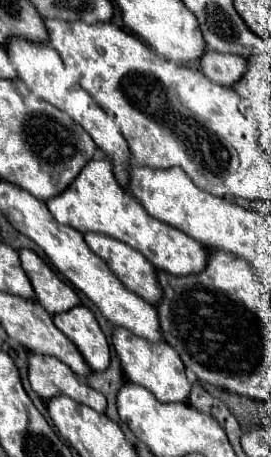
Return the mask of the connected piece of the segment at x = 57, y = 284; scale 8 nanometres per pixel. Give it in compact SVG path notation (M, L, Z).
M19 249L19 259L33 285L35 301L43 305L51 315L69 311L79 303L73 287L65 285L35 251Z

